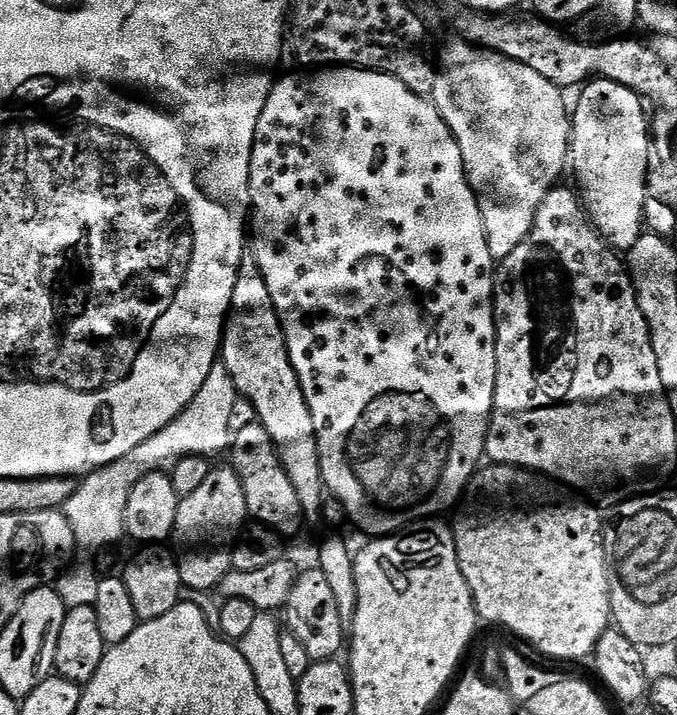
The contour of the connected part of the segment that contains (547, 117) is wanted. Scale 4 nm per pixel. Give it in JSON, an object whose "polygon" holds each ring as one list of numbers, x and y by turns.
{"polygon":[[456,38,453,44,446,45,444,57,439,57,436,89,430,99,462,150,464,173,480,204,493,261,506,259,514,246,528,237,538,214,538,206,542,206,542,198,546,198,549,190,561,183,560,175,564,168,566,172,569,167,572,121,569,113,564,113,563,95,565,93,560,86,547,81,522,62,488,48,477,47,463,38]]}

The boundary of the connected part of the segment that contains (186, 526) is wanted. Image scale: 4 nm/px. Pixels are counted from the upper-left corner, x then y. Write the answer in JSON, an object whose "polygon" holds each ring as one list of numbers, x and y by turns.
{"polygon":[[231,466,213,467,206,482,203,482,194,494,179,501,174,540,176,536,181,550,184,551,178,556,178,563,185,589,193,588,196,592,208,592,211,588,219,589,223,585,228,573,233,571,233,545,241,535,239,532,244,520,248,519,246,494,242,490,242,482,235,468]]}

